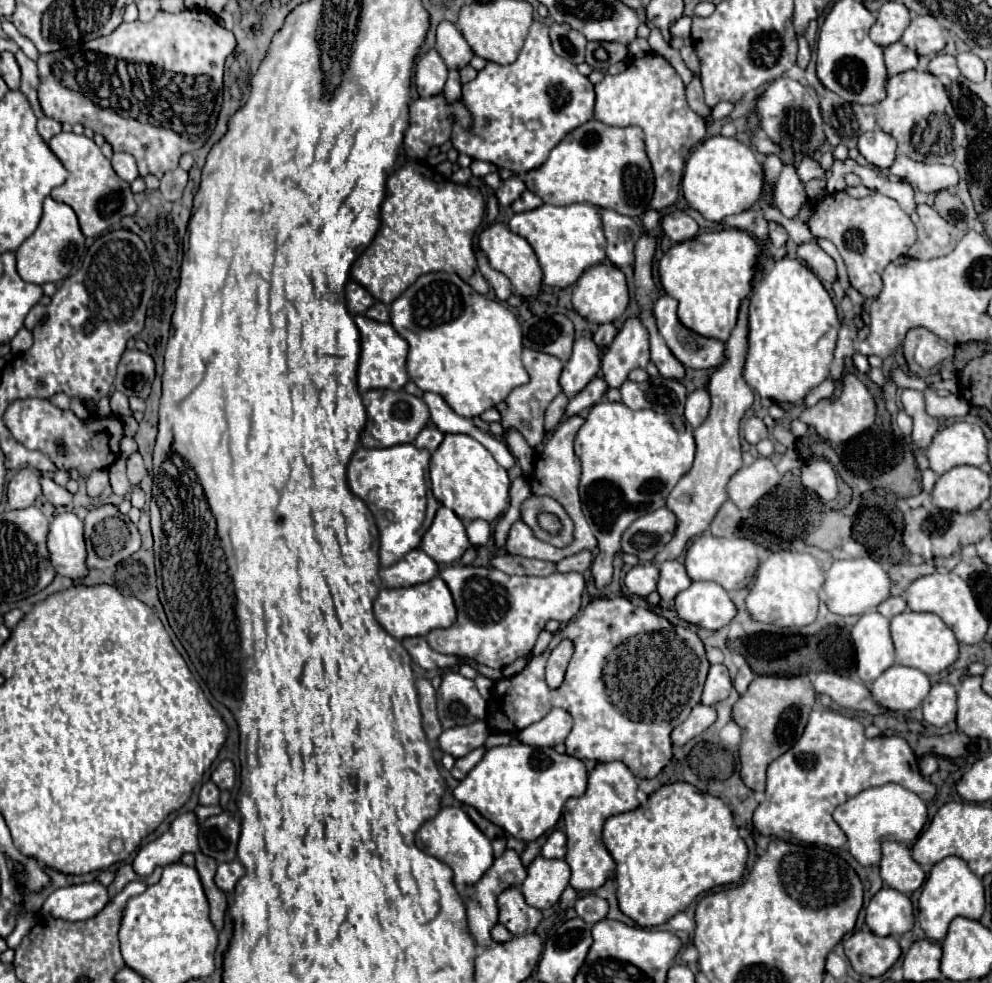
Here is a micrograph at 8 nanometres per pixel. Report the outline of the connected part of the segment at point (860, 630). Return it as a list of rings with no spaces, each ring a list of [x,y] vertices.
[[[879,612],[863,614],[851,630],[857,650],[857,674],[871,684],[895,664],[895,648],[889,634],[889,620]]]

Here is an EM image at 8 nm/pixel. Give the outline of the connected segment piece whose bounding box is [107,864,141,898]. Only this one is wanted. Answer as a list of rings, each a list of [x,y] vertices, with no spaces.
[[[121,864],[117,870],[115,870],[115,880],[107,886],[107,894],[109,894],[109,898],[113,898],[127,882],[131,882],[134,880],[141,880],[135,872],[133,872],[133,868],[129,866],[129,864]]]

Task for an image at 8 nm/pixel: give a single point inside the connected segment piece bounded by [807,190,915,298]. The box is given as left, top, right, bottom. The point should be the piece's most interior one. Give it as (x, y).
(869, 232)

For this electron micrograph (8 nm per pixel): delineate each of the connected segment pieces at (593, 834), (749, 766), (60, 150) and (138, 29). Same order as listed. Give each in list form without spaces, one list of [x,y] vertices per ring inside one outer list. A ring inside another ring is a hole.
[[[623,762],[597,764],[589,774],[589,784],[583,796],[569,798],[563,808],[565,834],[567,834],[567,856],[565,862],[571,866],[571,886],[577,892],[591,892],[601,888],[609,876],[615,872],[615,860],[607,852],[601,830],[609,816],[635,810],[639,806],[637,798],[637,780]]]
[[[755,676],[747,692],[737,700],[733,706],[733,720],[743,730],[739,748],[741,778],[751,790],[765,792],[765,772],[769,764],[801,738],[813,704],[815,690],[807,676]]]
[[[61,132],[55,138],[51,138],[51,142],[47,144],[53,150],[53,154],[61,160],[61,164],[69,170],[67,182],[59,188],[53,188],[51,196],[53,200],[65,202],[75,210],[81,232],[85,236],[99,236],[109,226],[137,212],[137,204],[133,200],[133,192],[129,184],[115,174],[111,160],[103,156],[101,148],[91,138],[77,136],[73,132]]]
[[[159,10],[157,16],[153,20],[149,20],[149,22],[141,22],[141,20],[135,20],[131,24],[123,22],[109,36],[95,38],[95,40],[85,42],[81,46],[73,46],[71,50],[65,48],[65,50],[57,50],[57,52],[51,52],[51,54],[41,54],[39,60],[37,60],[39,78],[41,78],[41,84],[39,84],[39,102],[41,102],[41,108],[43,108],[45,116],[49,116],[49,118],[53,118],[53,120],[57,120],[61,124],[63,122],[69,122],[69,124],[77,124],[79,122],[83,126],[89,126],[93,132],[103,134],[105,140],[113,146],[115,152],[129,152],[129,154],[133,154],[135,160],[137,160],[139,176],[141,178],[145,178],[149,174],[161,178],[165,172],[177,168],[181,154],[199,150],[209,140],[211,132],[215,130],[215,122],[217,122],[217,116],[219,116],[219,110],[221,110],[221,102],[223,102],[223,70],[225,70],[225,60],[227,60],[229,54],[233,54],[235,48],[237,48],[235,34],[231,30],[223,28],[217,22],[215,16],[213,16],[213,24],[203,24],[199,20],[199,12],[197,10],[183,10],[179,14],[171,14],[171,12]]]

